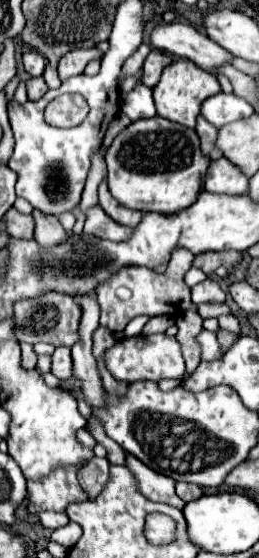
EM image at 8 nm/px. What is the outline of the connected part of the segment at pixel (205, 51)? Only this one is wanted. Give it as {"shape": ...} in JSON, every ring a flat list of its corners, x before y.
{"shape":[[179,21,157,25,151,31,151,45,157,51,165,51,181,59,189,59,205,71,221,67,231,59,231,53,221,49,207,35,201,35,191,25]]}

